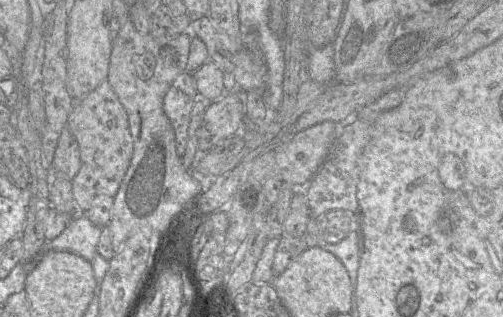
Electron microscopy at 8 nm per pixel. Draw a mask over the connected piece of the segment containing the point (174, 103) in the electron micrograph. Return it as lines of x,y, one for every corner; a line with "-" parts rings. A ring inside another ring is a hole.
192,73
179,74
163,99
163,110
173,127
176,151
181,158
186,149
191,110
199,98

